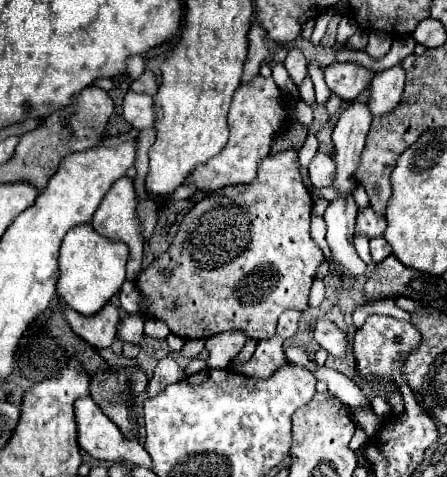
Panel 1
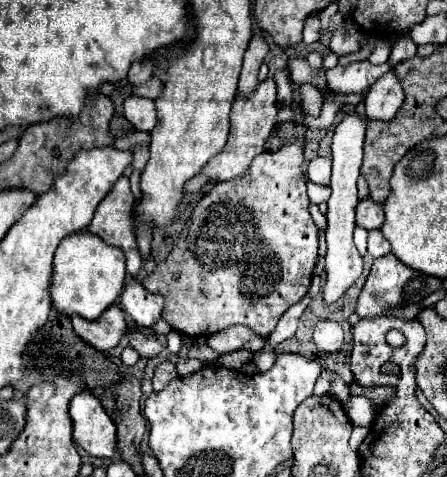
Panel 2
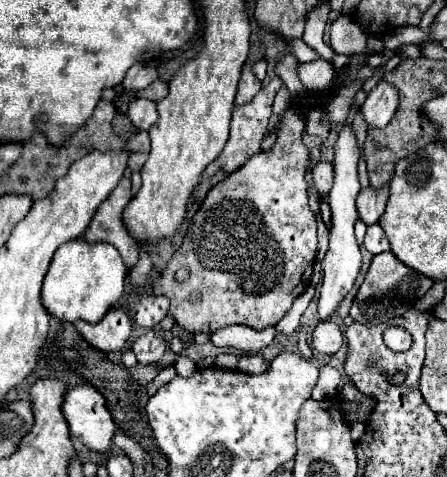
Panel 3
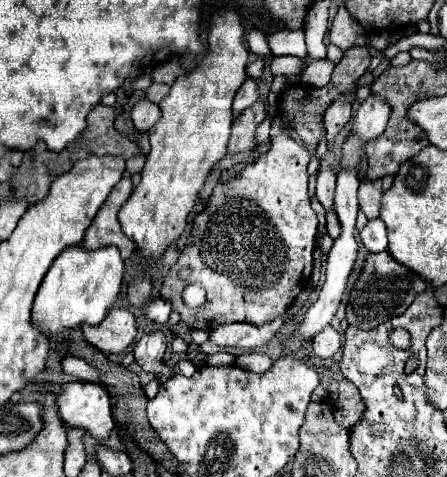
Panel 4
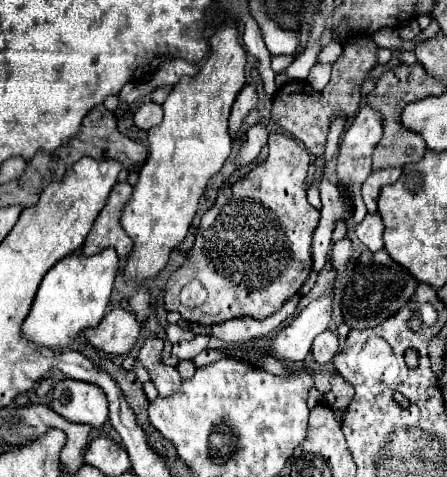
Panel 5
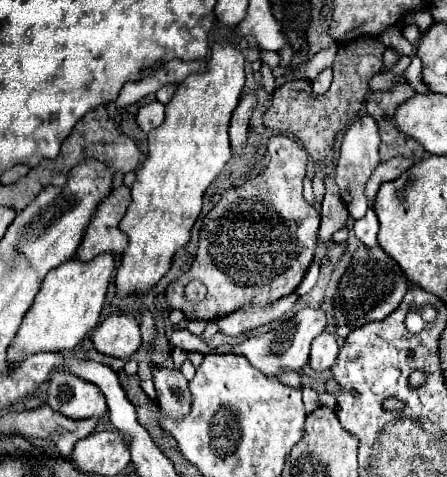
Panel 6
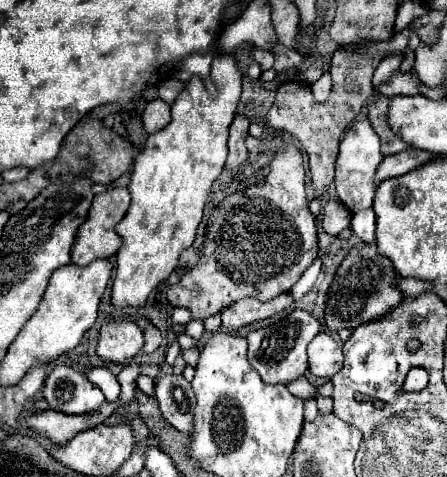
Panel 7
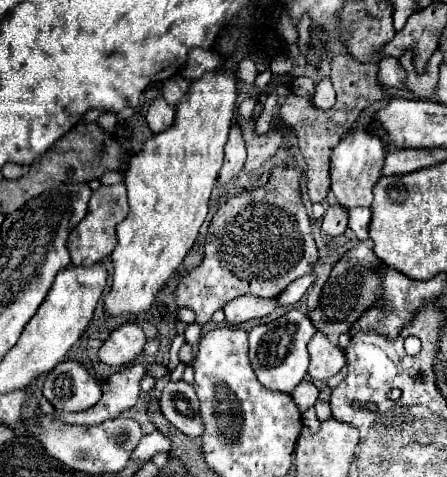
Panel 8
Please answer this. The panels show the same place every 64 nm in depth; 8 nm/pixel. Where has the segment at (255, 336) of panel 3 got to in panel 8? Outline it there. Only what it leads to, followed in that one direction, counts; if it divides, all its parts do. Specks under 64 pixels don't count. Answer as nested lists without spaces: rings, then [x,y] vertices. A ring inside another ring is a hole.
[[[244,294],[244,296],[228,302],[224,306],[224,312],[226,312],[228,324],[240,324],[240,322],[246,322],[246,320],[262,318],[276,308],[278,308],[276,300],[266,300],[266,298],[258,298],[258,296],[252,296],[252,294]]]

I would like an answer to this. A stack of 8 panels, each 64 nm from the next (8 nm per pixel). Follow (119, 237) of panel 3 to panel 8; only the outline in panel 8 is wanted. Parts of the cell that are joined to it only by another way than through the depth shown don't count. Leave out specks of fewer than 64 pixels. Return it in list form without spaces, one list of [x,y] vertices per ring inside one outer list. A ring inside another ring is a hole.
[[[122,182],[112,186],[100,186],[98,190],[94,190],[88,202],[88,212],[84,220],[68,236],[68,252],[70,252],[72,266],[92,266],[100,262],[102,258],[108,258],[116,244],[114,228],[126,216],[128,216],[128,198],[126,198],[126,188]]]

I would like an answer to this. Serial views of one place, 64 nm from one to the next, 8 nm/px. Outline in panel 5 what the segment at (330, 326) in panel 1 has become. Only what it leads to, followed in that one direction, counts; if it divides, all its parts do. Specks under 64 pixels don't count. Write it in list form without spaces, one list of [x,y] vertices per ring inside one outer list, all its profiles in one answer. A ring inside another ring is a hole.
[[[324,330],[320,336],[316,336],[312,344],[312,356],[318,364],[328,364],[332,362],[334,354],[338,352],[338,334],[332,330]]]

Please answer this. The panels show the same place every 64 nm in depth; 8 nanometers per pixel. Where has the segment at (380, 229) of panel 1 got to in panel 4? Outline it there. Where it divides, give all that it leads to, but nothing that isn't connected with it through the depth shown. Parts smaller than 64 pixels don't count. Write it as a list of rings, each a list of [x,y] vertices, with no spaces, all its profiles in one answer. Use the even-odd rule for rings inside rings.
[[[382,176],[380,180],[366,180],[360,184],[358,188],[358,202],[360,202],[360,208],[364,210],[366,218],[376,218],[380,214],[380,198],[382,194],[390,188],[394,176]]]

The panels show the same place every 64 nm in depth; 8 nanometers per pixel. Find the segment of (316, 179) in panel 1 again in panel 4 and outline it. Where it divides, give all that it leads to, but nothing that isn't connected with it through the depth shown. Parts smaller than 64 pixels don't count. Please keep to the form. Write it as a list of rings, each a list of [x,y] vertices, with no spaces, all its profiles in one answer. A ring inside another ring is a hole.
[[[320,168],[316,180],[316,196],[326,210],[334,210],[334,186],[336,186],[336,174],[328,168]]]

